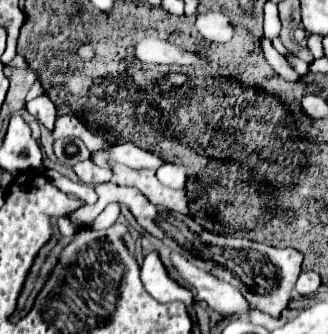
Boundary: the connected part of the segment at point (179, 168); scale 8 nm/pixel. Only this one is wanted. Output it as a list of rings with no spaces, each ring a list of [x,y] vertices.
[[[165,163],[159,171],[157,171],[157,179],[171,189],[183,189],[185,187],[185,167],[183,165],[175,165],[175,163]]]

